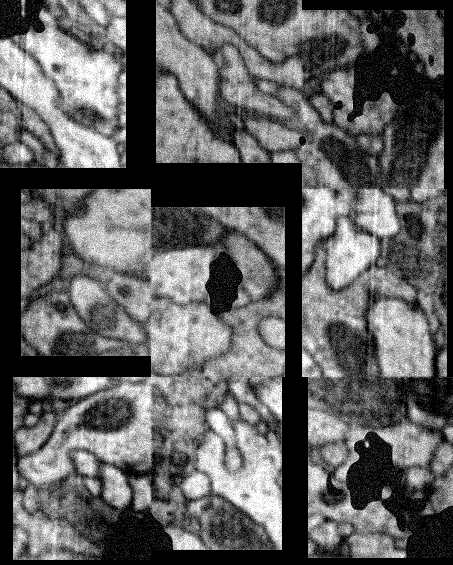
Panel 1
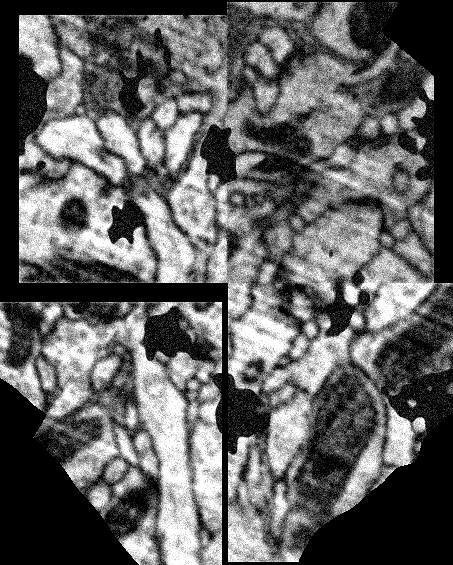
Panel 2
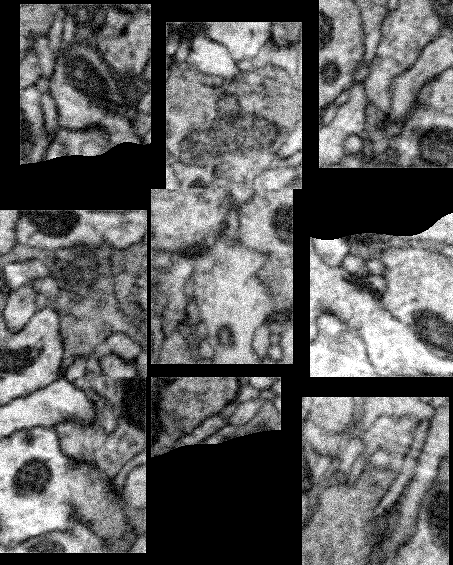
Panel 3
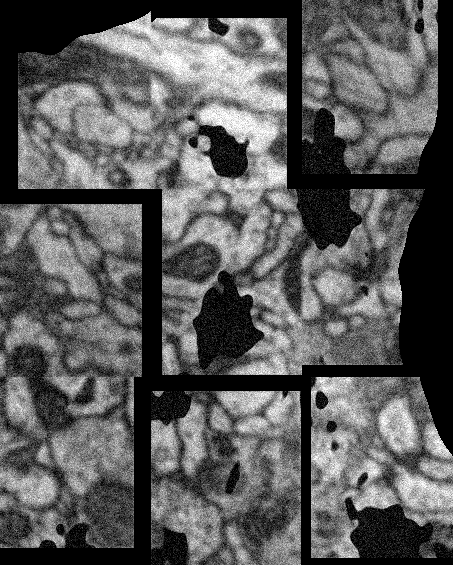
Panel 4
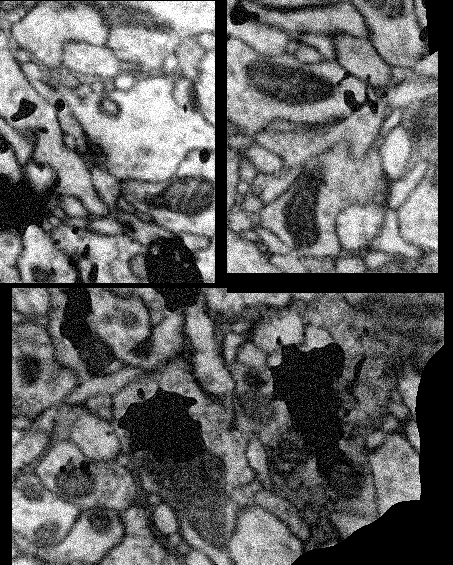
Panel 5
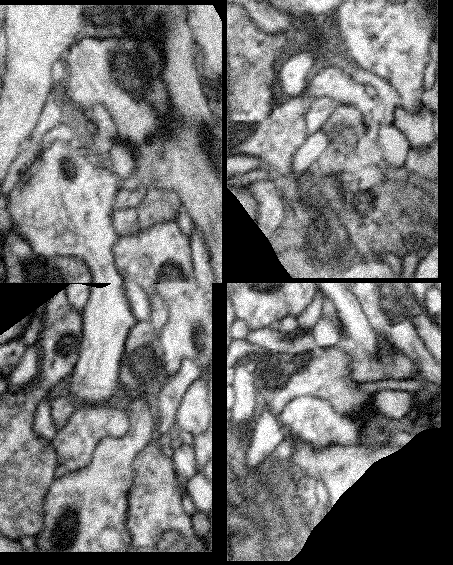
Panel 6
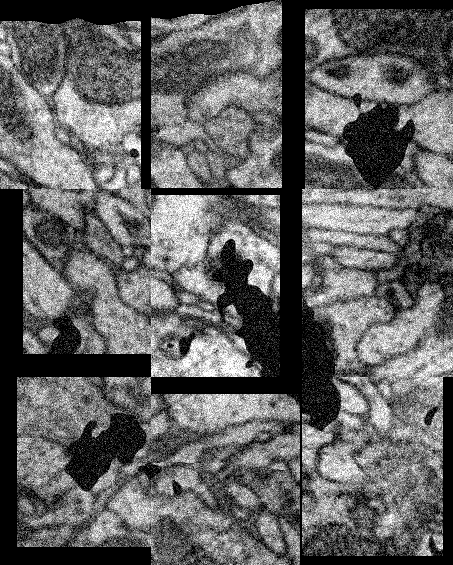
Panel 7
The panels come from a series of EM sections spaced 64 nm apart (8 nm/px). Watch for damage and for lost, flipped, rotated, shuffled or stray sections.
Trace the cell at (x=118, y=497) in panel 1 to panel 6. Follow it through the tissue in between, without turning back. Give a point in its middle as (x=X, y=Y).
(x=267, y=435)

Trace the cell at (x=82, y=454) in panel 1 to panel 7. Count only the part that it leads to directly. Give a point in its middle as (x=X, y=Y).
(x=383, y=341)

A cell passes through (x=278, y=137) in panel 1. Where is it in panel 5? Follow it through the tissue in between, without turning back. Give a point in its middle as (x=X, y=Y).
(x=280, y=327)

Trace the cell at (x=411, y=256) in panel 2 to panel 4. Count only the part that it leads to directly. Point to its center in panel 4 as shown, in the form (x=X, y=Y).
(x=314, y=68)

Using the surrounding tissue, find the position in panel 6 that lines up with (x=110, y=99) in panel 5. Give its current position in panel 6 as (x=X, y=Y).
(x=77, y=161)

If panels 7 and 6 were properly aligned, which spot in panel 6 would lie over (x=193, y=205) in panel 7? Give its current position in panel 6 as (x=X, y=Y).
(x=84, y=219)

